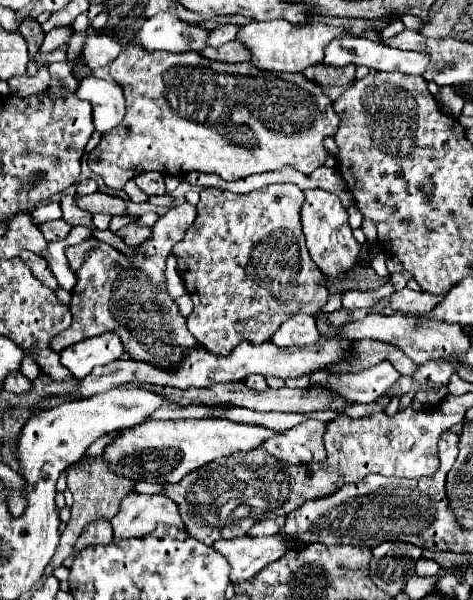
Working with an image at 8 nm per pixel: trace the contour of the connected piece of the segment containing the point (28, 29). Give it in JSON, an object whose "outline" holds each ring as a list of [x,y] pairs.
{"outline":[[[26,18],[26,20],[20,24],[18,30],[22,32],[22,36],[24,36],[26,44],[28,44],[28,54],[34,56],[34,54],[40,50],[42,42],[44,42],[44,36],[46,36],[44,30],[42,30],[42,26],[40,26],[34,18]]]}

